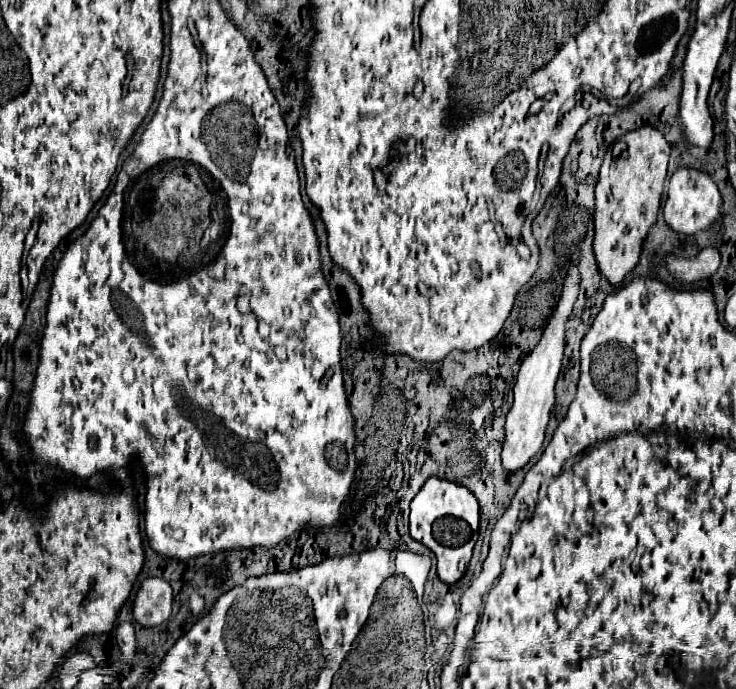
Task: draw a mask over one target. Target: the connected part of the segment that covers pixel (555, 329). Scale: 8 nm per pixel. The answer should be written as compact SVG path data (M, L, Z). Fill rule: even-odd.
M571 265L567 270L567 278L565 277L563 293L565 297L559 299L557 307L547 327L543 333L543 339L539 341L539 345L527 355L527 359L521 363L521 371L519 371L519 379L515 383L515 403L507 415L507 423L505 423L505 443L503 443L503 451L501 451L501 459L503 459L503 467L507 471L517 471L521 467L527 465L527 461L539 451L539 447L543 445L543 437L545 437L545 429L547 429L547 421L549 421L549 413L551 407L555 403L555 381L559 377L559 369L561 369L561 359L563 359L563 337L565 337L565 323L571 315L573 303L577 299L577 291L580 289L580 275L577 267Z

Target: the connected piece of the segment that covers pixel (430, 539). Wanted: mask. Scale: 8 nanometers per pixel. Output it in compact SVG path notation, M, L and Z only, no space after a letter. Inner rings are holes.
M431 477L411 501L409 527L411 537L435 553L439 579L447 585L457 583L465 575L479 537L479 505L473 493L463 485Z

